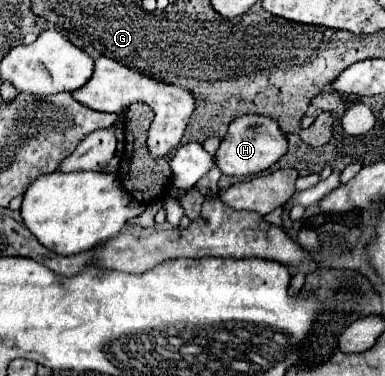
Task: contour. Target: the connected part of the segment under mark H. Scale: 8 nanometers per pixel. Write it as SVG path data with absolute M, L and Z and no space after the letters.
M247 115L247 117L237 117L231 125L227 135L221 141L219 151L215 153L217 157L217 167L221 169L223 175L233 175L233 177L247 177L259 171L269 169L275 161L279 161L287 153L287 137L279 129L277 121L271 121L267 115Z

